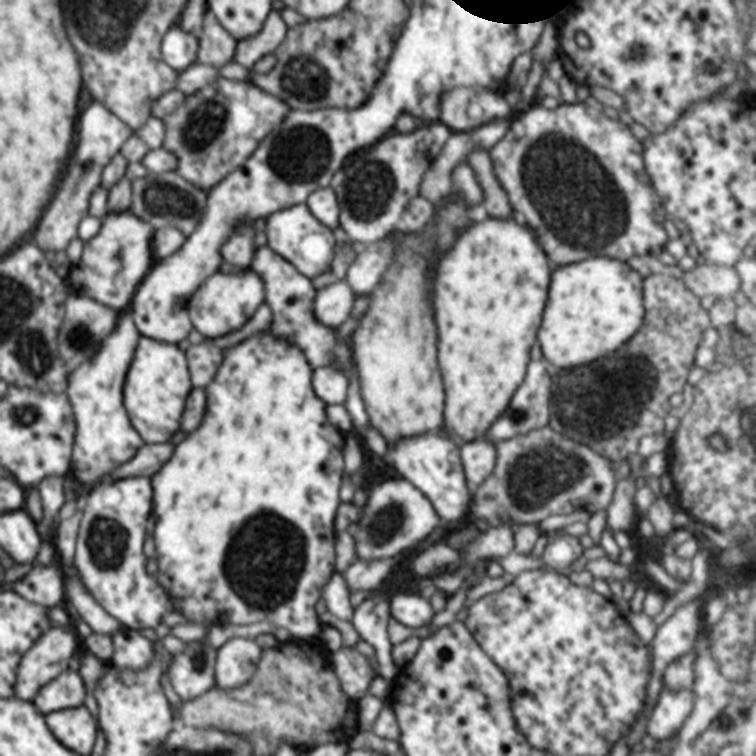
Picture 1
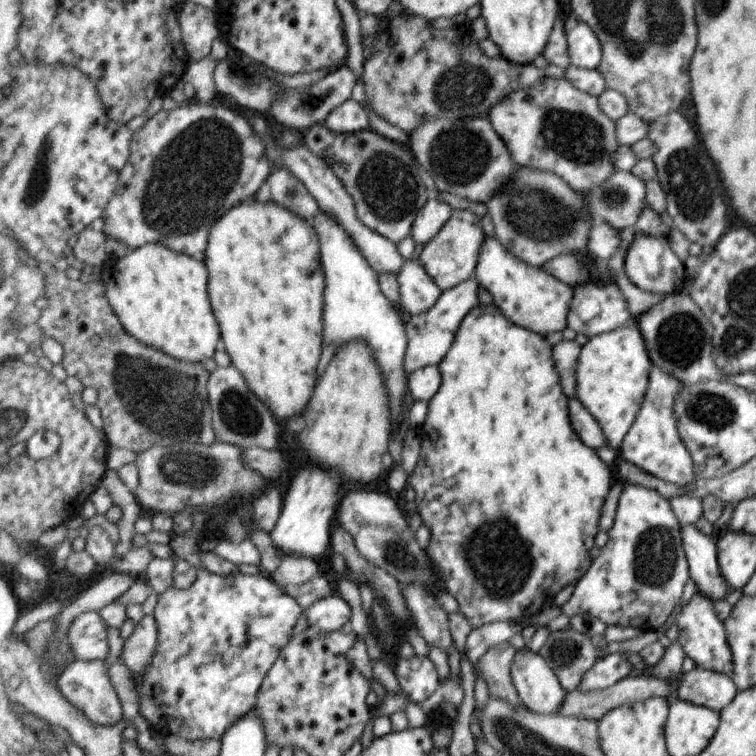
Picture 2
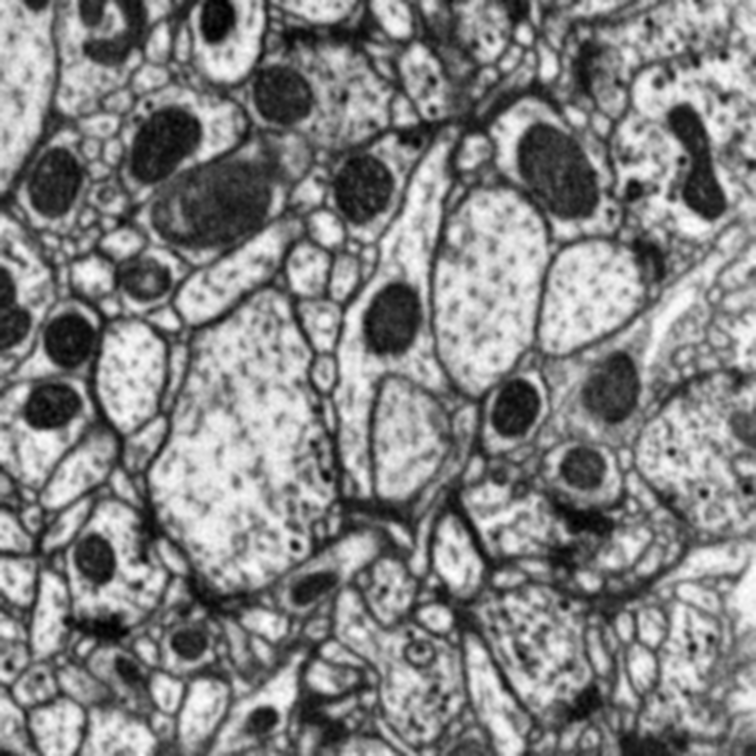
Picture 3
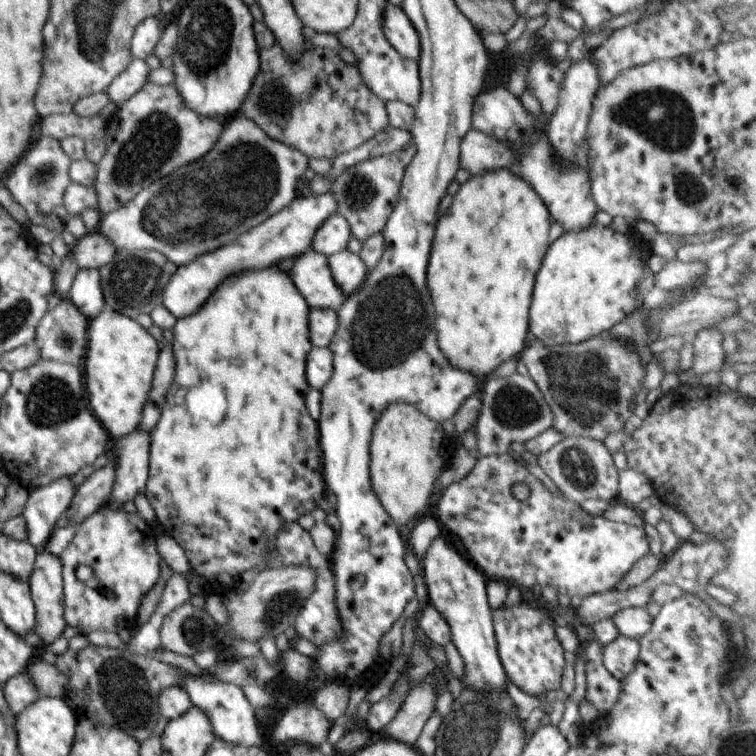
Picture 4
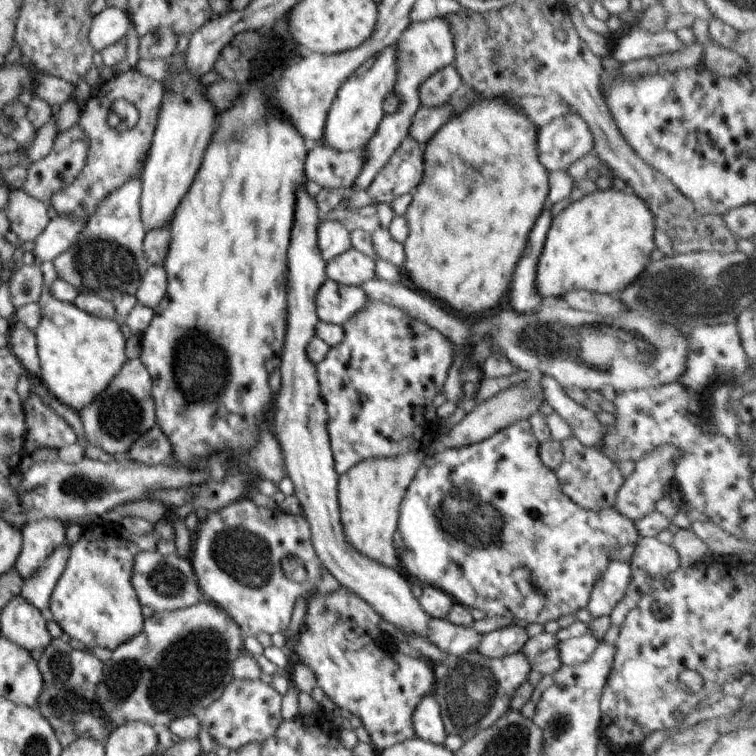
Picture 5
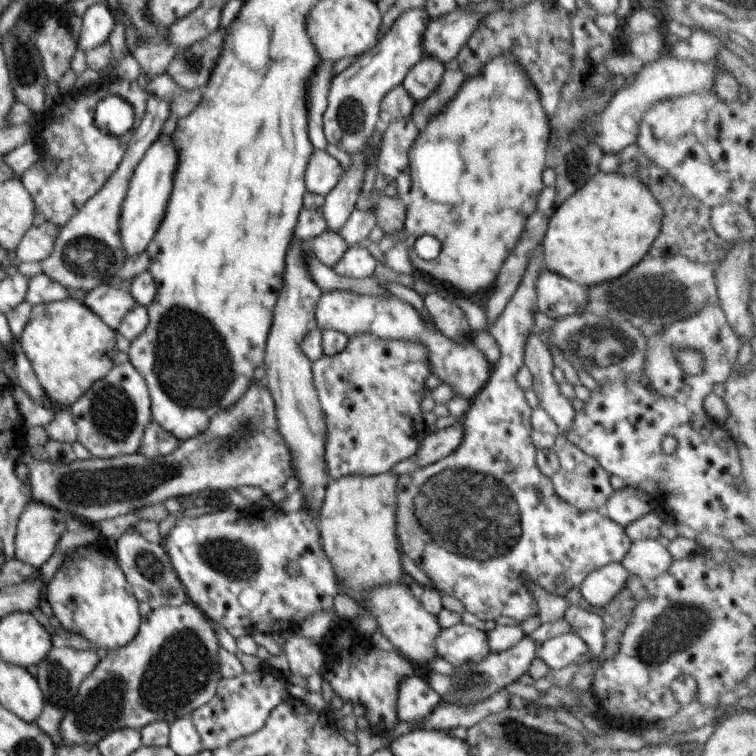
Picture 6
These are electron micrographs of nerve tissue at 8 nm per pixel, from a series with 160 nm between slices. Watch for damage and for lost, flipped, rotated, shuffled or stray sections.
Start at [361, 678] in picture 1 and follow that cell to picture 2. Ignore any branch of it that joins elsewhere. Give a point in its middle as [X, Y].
[416, 676]

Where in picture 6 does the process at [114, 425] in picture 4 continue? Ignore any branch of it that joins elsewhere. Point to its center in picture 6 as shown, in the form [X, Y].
[71, 348]

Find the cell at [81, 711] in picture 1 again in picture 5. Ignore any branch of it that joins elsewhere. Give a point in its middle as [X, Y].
[18, 747]

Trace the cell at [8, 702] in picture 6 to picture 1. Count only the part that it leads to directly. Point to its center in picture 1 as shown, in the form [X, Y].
[16, 531]

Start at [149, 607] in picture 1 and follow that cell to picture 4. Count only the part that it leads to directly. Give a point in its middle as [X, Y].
[121, 548]

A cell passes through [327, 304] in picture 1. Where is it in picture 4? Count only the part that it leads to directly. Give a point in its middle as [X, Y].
[349, 272]

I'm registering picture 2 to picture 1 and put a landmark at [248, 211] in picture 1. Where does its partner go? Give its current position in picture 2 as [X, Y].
[507, 211]

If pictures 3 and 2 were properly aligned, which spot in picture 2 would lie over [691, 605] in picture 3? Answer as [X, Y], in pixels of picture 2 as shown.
[64, 605]

